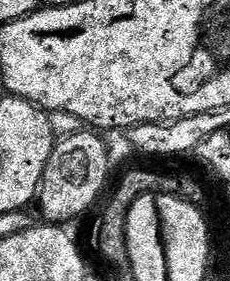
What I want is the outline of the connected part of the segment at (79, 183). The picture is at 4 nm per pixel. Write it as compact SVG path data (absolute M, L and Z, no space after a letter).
M85 129L76 135L68 135L56 142L41 177L37 208L51 225L67 225L70 219L79 219L99 199L107 174L111 171L111 155L103 144L104 136L94 130Z

